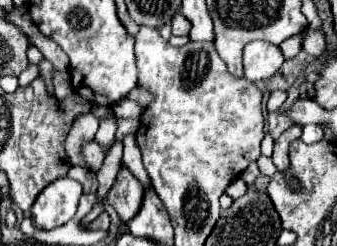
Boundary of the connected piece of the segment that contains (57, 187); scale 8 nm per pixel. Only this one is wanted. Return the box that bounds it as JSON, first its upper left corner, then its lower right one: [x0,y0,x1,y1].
[31,178,83,230]

